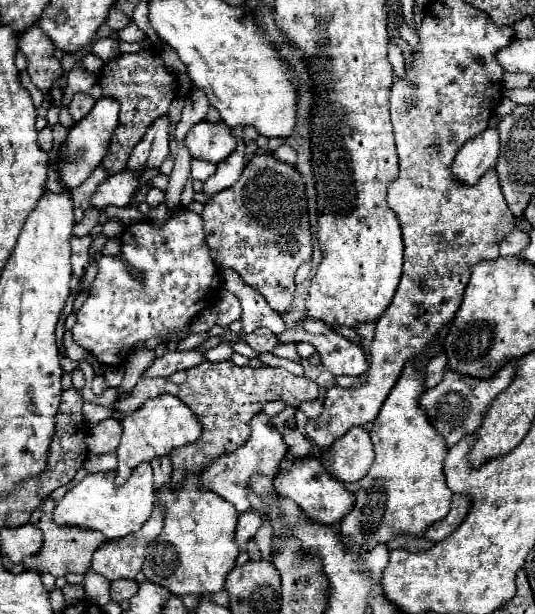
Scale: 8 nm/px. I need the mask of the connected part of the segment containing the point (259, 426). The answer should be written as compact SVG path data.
M258 413L256 417L252 417L250 421L250 437L246 441L246 445L238 447L232 453L220 455L216 461L212 461L212 465L208 465L202 473L202 489L210 489L216 495L220 495L222 499L230 501L236 511L244 513L250 509L250 503L246 499L246 487L248 487L248 477L254 473L266 473L266 475L276 475L278 463L282 461L284 453L286 453L286 443L282 439L282 433L270 429L270 417L264 413Z

